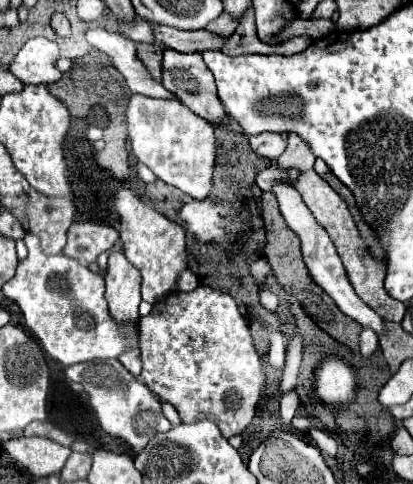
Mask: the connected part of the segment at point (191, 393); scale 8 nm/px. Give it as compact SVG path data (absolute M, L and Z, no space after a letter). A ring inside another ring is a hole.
M197 286L193 292L169 294L153 304L151 314L139 318L139 350L143 358L143 382L157 398L175 406L181 422L211 420L225 438L241 434L249 426L265 388L265 374L261 370L261 358L253 348L249 326L229 294L209 286Z

